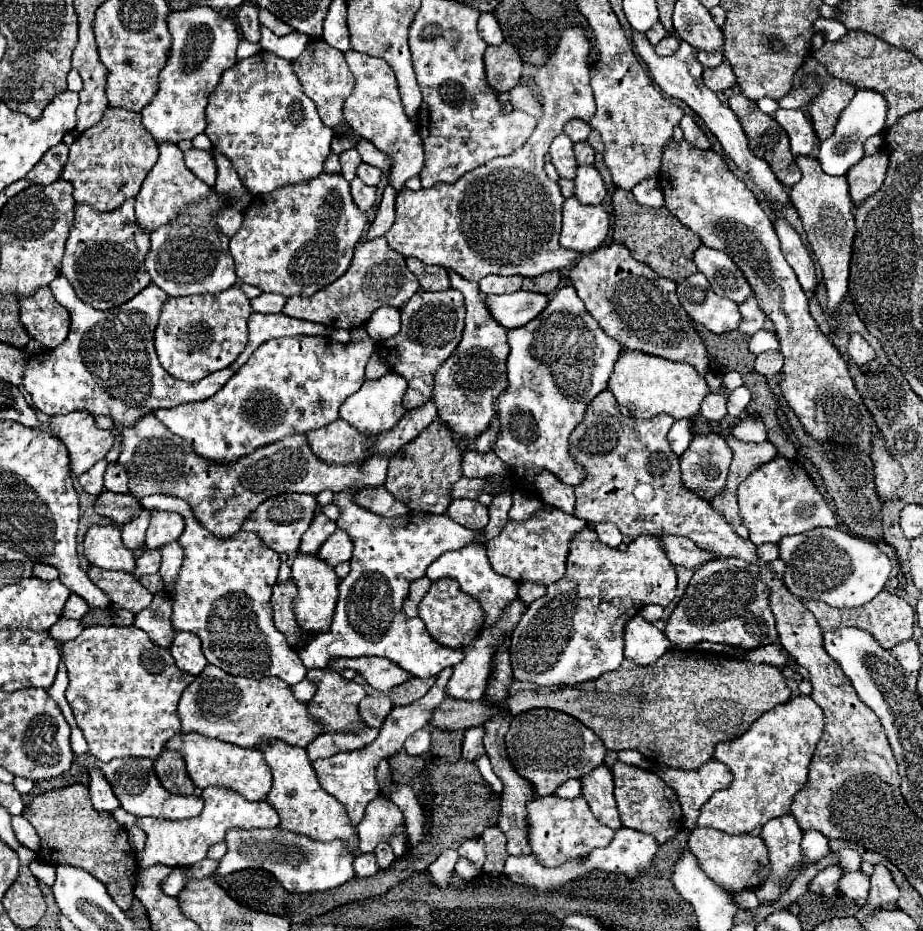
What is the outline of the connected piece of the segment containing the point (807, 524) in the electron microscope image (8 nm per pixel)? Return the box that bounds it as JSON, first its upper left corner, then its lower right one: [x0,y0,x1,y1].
[737,455,837,545]

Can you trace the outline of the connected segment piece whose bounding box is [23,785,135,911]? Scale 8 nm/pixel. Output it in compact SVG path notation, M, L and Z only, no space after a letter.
M71 785L35 797L25 807L23 817L35 827L37 835L41 837L41 861L53 865L67 863L89 871L95 879L105 883L109 895L123 911L131 907L131 873L135 867L135 851L131 849L129 835L111 813L99 813L93 809L85 785Z

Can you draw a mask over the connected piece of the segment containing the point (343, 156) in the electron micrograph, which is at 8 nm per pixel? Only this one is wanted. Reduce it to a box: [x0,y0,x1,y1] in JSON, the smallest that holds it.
[339,149,361,181]

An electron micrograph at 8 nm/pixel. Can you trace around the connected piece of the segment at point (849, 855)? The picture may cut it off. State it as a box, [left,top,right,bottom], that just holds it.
[839,849,861,871]

